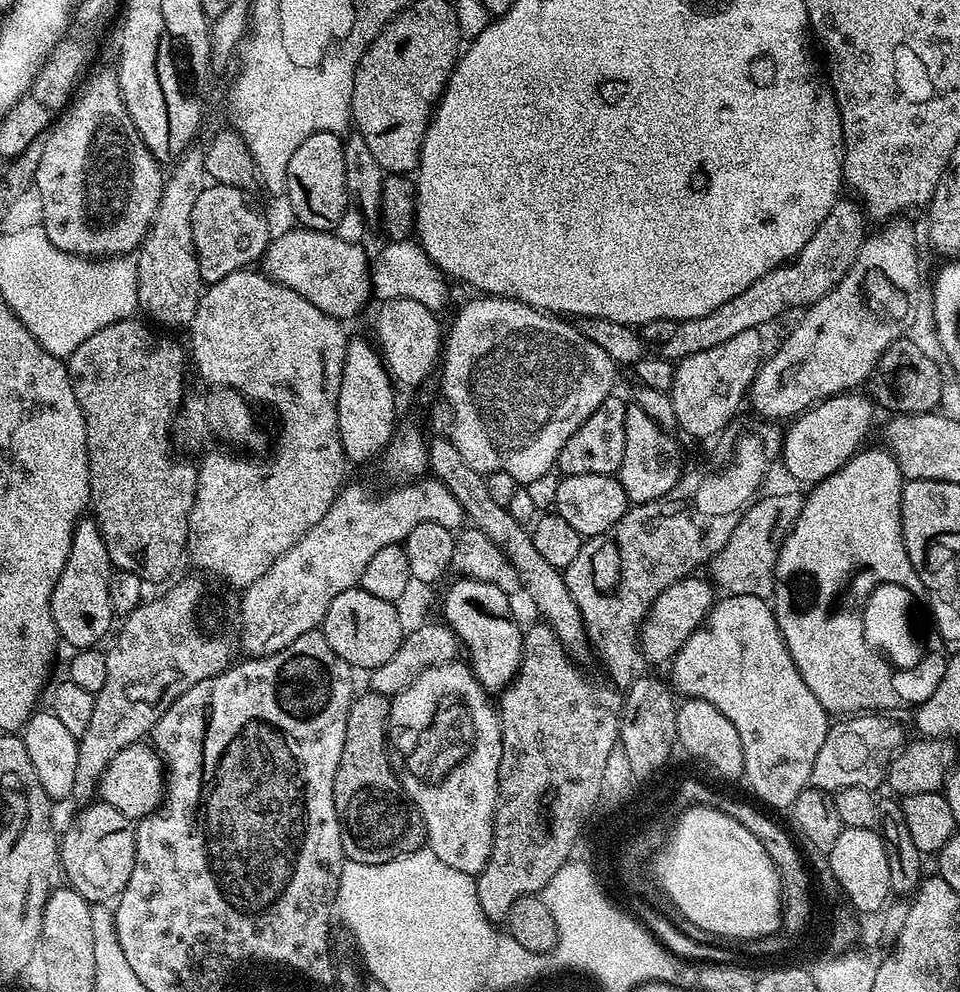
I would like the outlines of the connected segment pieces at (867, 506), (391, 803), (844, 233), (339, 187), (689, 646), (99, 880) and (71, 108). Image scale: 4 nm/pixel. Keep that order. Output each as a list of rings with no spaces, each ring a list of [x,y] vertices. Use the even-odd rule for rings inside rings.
[[[865,447],[845,462],[836,473],[830,474],[820,483],[813,483],[811,485],[810,490],[812,490],[812,493],[806,496],[804,509],[800,511],[800,517],[796,519],[795,526],[788,533],[786,551],[780,555],[776,563],[774,600],[784,600],[784,596],[792,596],[792,604],[788,604],[788,608],[792,608],[792,612],[796,612],[796,620],[800,620],[800,616],[804,616],[804,612],[808,612],[808,604],[816,604],[816,596],[820,596],[820,600],[824,600],[824,608],[832,608],[832,616],[836,616],[836,612],[840,612],[840,608],[864,608],[871,592],[878,585],[884,583],[896,583],[898,586],[905,587],[913,598],[920,598],[925,595],[922,582],[918,578],[918,574],[906,554],[904,535],[902,534],[902,526],[900,525],[900,499],[904,493],[906,481],[903,474],[900,473],[899,460],[896,459],[895,455],[887,447],[879,447]],[[800,572],[804,572],[804,580],[808,580],[808,576],[812,576],[812,580],[816,580],[816,584],[812,584],[812,580],[808,580],[808,584],[804,584],[804,580],[800,580]]]
[[[383,691],[364,692],[353,699],[348,717],[346,718],[346,738],[342,746],[342,758],[338,762],[338,770],[334,778],[334,806],[336,813],[340,819],[340,837],[342,838],[342,846],[344,847],[344,855],[347,859],[354,862],[362,862],[363,864],[385,864],[399,856],[409,856],[412,852],[421,851],[426,844],[426,833],[424,831],[424,820],[420,816],[420,812],[416,809],[416,805],[411,803],[402,787],[402,780],[399,775],[392,773],[392,764],[388,761],[388,752],[390,756],[390,748],[386,743],[388,740],[388,715],[390,714],[391,699]]]
[[[847,198],[837,200],[830,214],[815,231],[814,238],[807,242],[789,264],[767,271],[746,290],[742,290],[741,294],[722,303],[710,314],[681,321],[676,334],[661,343],[661,355],[665,359],[684,359],[690,354],[708,350],[710,346],[721,345],[744,330],[762,328],[762,325],[788,308],[809,308],[814,302],[820,301],[848,273],[850,266],[856,261],[858,250],[864,244],[864,237],[868,232],[864,224],[866,216],[859,203],[854,202]]]
[[[334,132],[310,134],[288,163],[286,177],[286,197],[288,204],[296,211],[301,225],[309,229],[335,229],[335,224],[350,208],[350,197],[346,186],[346,166],[342,166],[344,140]]]
[[[728,594],[723,598],[725,600],[720,598],[715,601],[712,611],[705,617],[703,624],[690,634],[685,644],[682,645],[671,659],[670,668],[672,668],[672,677],[670,677],[670,680],[674,685],[675,691],[681,697],[710,702],[710,706],[714,706],[720,711],[732,723],[734,730],[738,730],[738,738],[744,743],[743,779],[745,781],[748,780],[753,794],[757,796],[755,799],[761,805],[769,804],[769,806],[764,805],[769,809],[784,808],[784,810],[788,810],[791,809],[792,804],[798,798],[798,794],[802,794],[802,790],[809,787],[812,771],[814,770],[814,758],[818,758],[818,750],[822,750],[822,742],[826,742],[826,734],[830,727],[830,713],[824,709],[822,702],[818,702],[818,698],[814,698],[814,690],[810,690],[810,686],[806,686],[806,682],[802,678],[802,674],[798,670],[798,666],[784,641],[784,635],[776,621],[773,605],[762,596],[734,596]]]
[[[92,802],[72,820],[58,840],[58,864],[67,887],[74,889],[89,904],[108,904],[123,892],[134,874],[136,824],[122,810],[103,802]]]
[[[119,83],[92,84],[82,92],[52,124],[52,129],[56,131],[54,142],[38,164],[35,184],[41,191],[44,211],[42,226],[50,242],[63,252],[85,258],[127,255],[133,253],[148,234],[159,208],[166,176],[163,171],[160,173],[161,161],[155,160],[146,142],[142,142],[126,110]]]

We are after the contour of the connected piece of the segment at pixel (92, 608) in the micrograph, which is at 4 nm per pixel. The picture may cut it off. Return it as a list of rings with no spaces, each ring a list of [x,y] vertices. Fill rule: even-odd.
[[[81,519],[72,535],[66,566],[62,566],[62,574],[50,598],[50,610],[56,623],[56,631],[63,643],[65,640],[66,643],[73,644],[73,649],[76,650],[96,648],[99,640],[113,631],[114,613],[110,602],[110,578],[113,571],[100,527],[96,525],[95,519]]]

